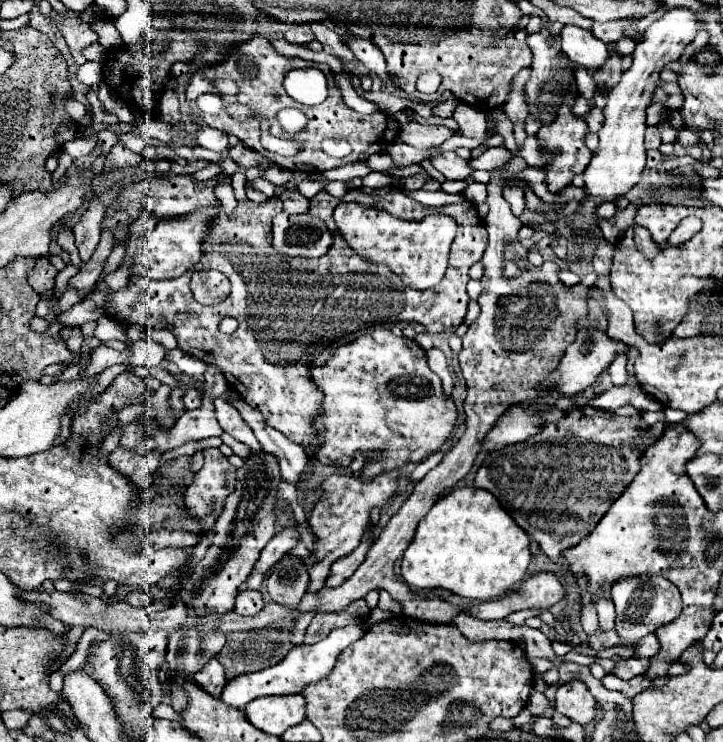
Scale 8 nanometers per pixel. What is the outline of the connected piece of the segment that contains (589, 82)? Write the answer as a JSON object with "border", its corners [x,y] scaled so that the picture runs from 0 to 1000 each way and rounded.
{"border":[[[808,90],[798,92],[794,101],[801,127],[813,135],[819,133],[824,119],[819,101]]]}

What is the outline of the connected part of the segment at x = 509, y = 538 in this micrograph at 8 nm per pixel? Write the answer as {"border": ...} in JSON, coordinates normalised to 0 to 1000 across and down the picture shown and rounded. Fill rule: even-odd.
{"border":[[[629,658],[610,668],[580,704],[571,730],[557,747],[555,774],[566,790],[610,790],[671,811],[710,795],[726,779],[732,760],[732,722],[707,701],[690,674],[668,658]]]}

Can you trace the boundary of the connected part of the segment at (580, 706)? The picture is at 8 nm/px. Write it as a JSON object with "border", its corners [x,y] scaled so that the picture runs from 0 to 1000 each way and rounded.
{"border":[[[790,916],[773,925],[770,941],[768,941],[768,957],[787,965],[790,970],[801,976],[812,976],[823,968],[826,946],[820,946],[820,938],[815,935],[812,925],[804,916]]]}

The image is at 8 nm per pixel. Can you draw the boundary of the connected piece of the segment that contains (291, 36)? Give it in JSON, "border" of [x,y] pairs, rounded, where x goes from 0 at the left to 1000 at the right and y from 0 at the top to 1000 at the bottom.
{"border":[[[422,32],[422,35],[408,35],[400,43],[394,43],[394,54],[405,59],[427,59],[430,54],[436,54],[436,49],[430,43],[430,35]]]}

